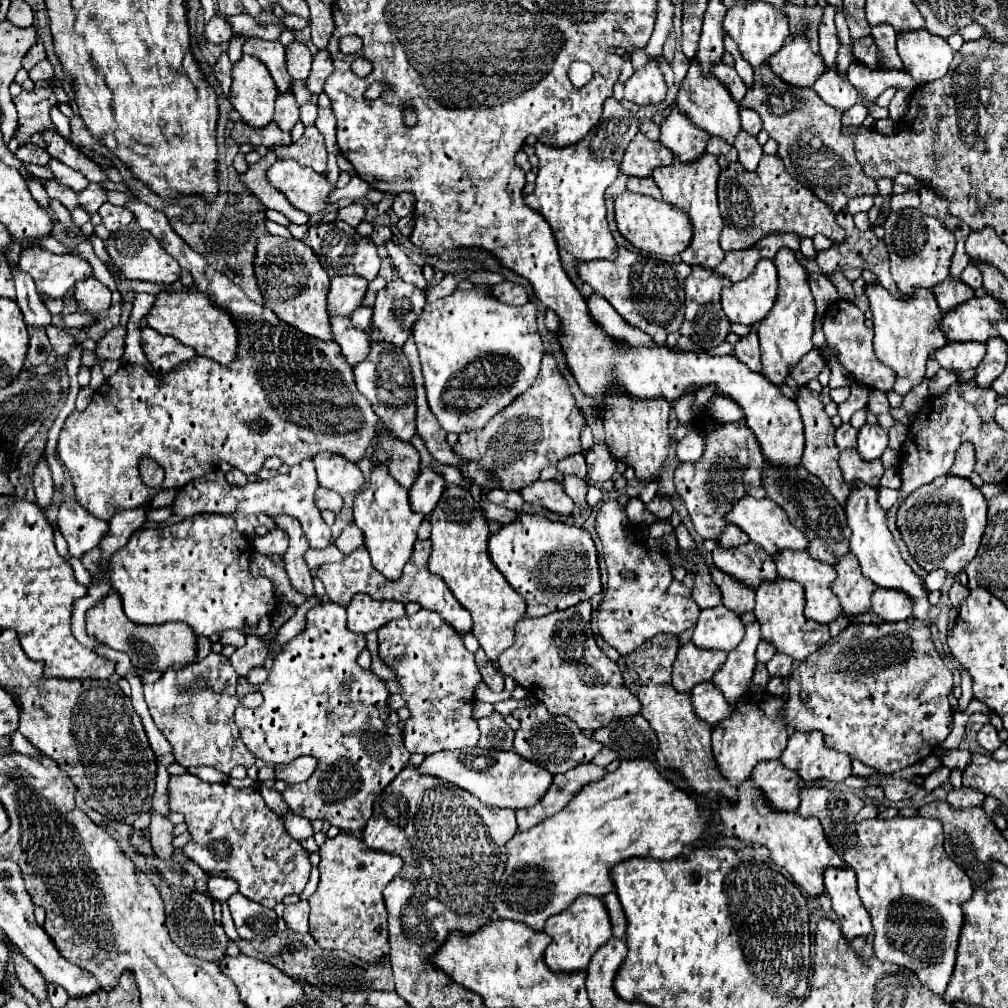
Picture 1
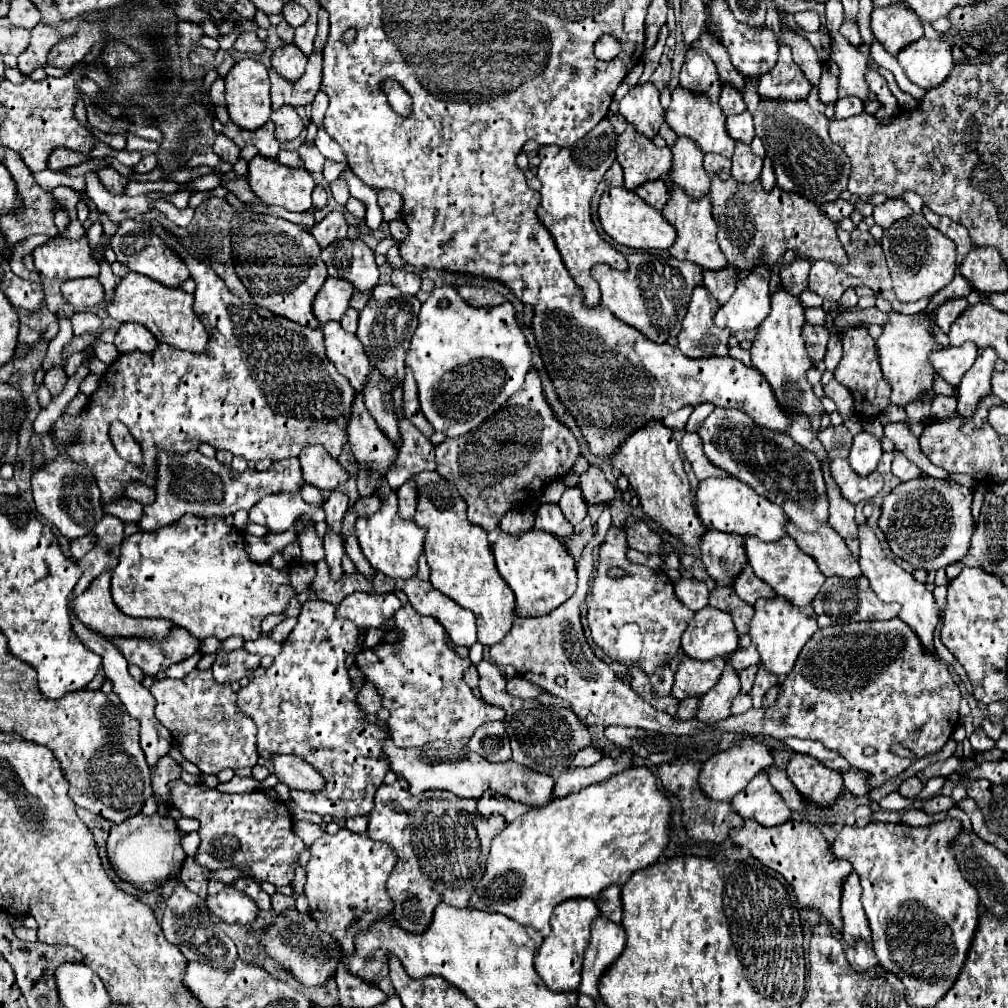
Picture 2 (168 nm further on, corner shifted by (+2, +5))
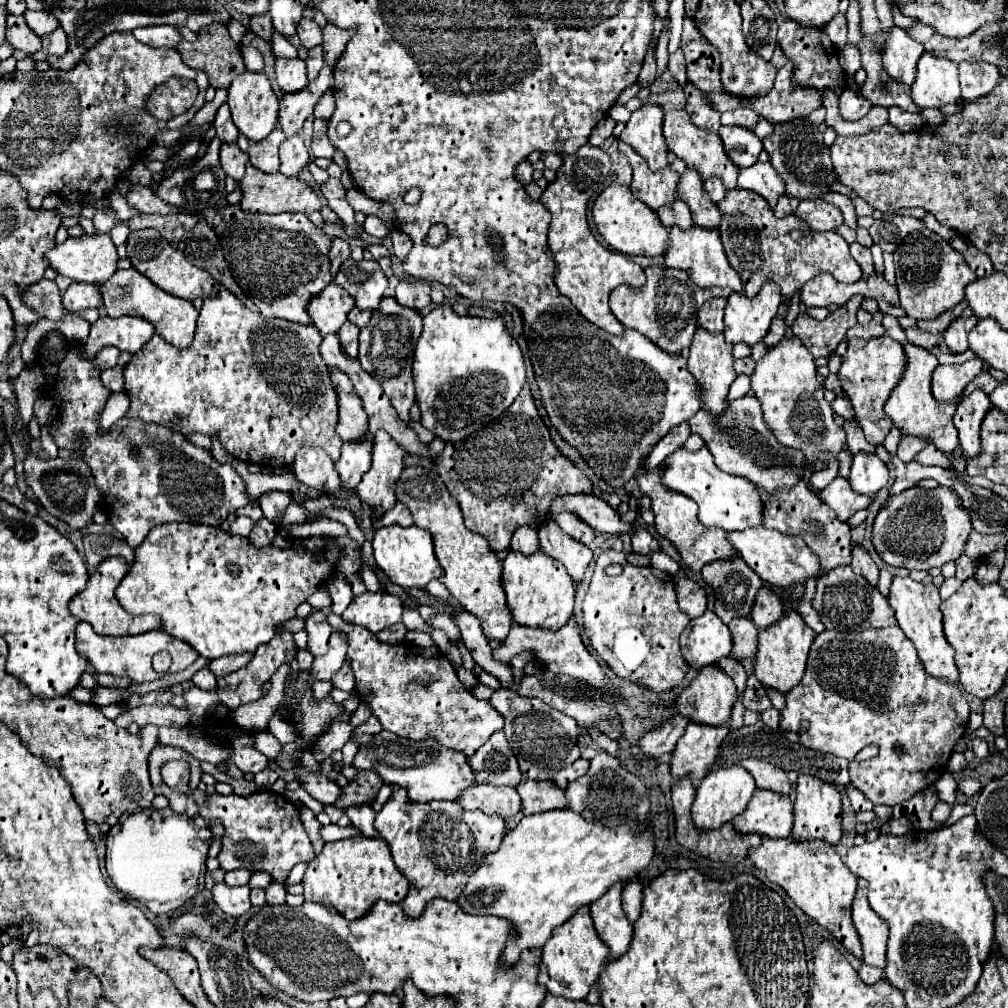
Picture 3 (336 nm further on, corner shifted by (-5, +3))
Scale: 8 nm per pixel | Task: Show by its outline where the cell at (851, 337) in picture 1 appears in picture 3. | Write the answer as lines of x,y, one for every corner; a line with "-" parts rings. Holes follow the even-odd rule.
877,337
869,341
851,339
849,349
843,355
843,365
837,373
841,381
841,389
845,391
845,395
853,405
855,421
863,429
865,439
875,447
881,445
887,433
891,431
891,421
887,419
887,415
883,415
883,405
889,399
895,385
901,381
905,367
907,367
907,355
903,351
903,345
885,337

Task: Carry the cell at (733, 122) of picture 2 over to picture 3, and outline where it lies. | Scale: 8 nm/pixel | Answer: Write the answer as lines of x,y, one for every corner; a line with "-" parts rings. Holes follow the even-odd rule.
727,125
727,127
721,127
717,133
723,141
727,157
739,169
751,167
757,163
757,157
763,151
763,145
761,145
761,139
753,131
749,131
745,127

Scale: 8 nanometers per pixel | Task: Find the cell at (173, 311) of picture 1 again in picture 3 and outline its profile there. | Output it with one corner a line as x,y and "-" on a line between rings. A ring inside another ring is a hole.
133,267
127,271
117,271
111,279
99,285
103,307
109,317
121,317
121,315
137,315
143,319
149,319
155,327
155,333
161,335
167,343
175,347
189,347
193,335
195,335
195,319
197,309
191,301
175,299
173,295
167,295
163,289
155,287
147,277
139,275

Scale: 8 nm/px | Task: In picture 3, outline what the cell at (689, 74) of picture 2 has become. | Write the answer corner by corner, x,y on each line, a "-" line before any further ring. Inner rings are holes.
687,83
685,87
685,97
687,97
687,113
691,117
691,123
699,129
707,129
707,131
717,131
721,127
719,117
721,113
717,113
711,105
709,99
703,91
695,89
693,83

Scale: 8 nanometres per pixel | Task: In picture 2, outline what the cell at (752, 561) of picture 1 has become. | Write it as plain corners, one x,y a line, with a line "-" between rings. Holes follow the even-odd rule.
746,565
746,567
736,575
732,587
734,587
736,595
740,595
740,597
742,597
746,603
750,603
750,605
754,605
758,597
774,597
774,595
776,595
774,589
772,589
768,583
760,581
760,579
754,575
754,571
752,571
750,565

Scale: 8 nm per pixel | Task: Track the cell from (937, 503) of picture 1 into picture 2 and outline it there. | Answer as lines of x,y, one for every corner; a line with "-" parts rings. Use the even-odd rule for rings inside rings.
928,475
900,483
884,497
880,527
896,557
908,561
914,569
936,571
960,561
974,535
972,521
974,491
956,481
942,481

